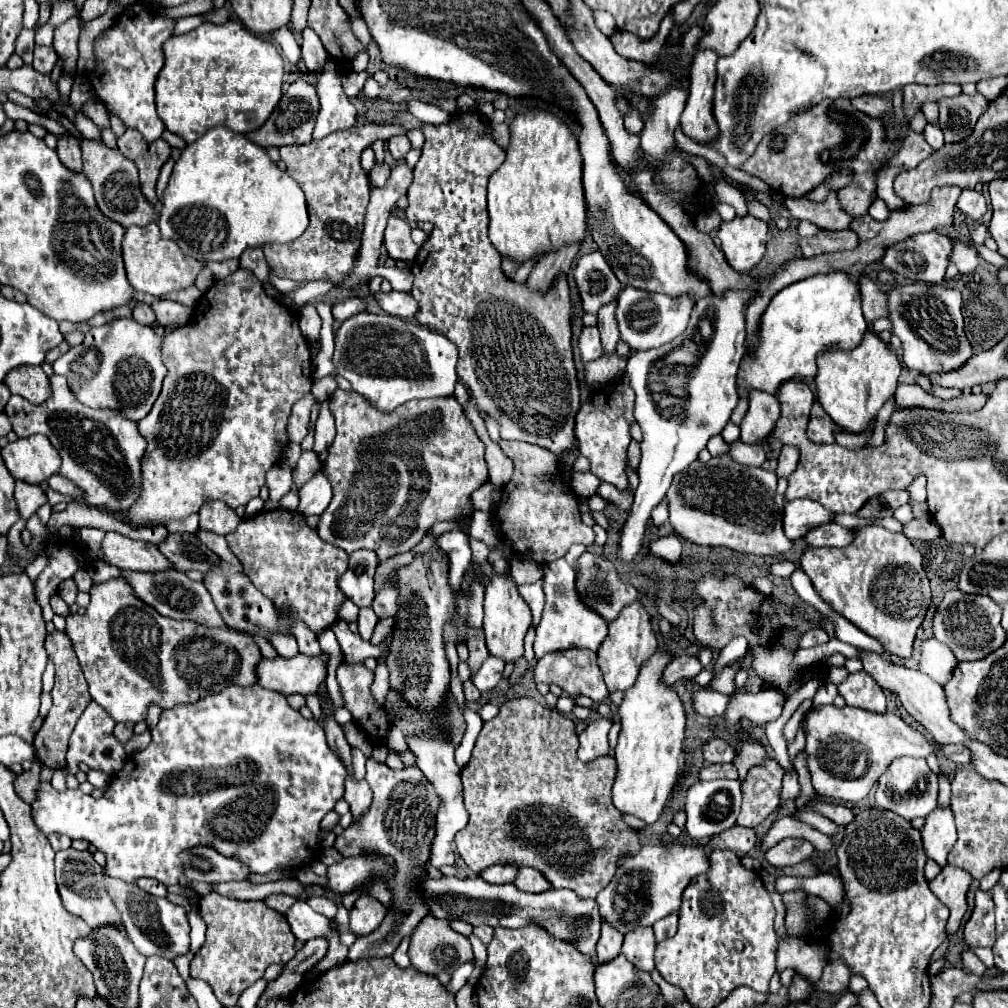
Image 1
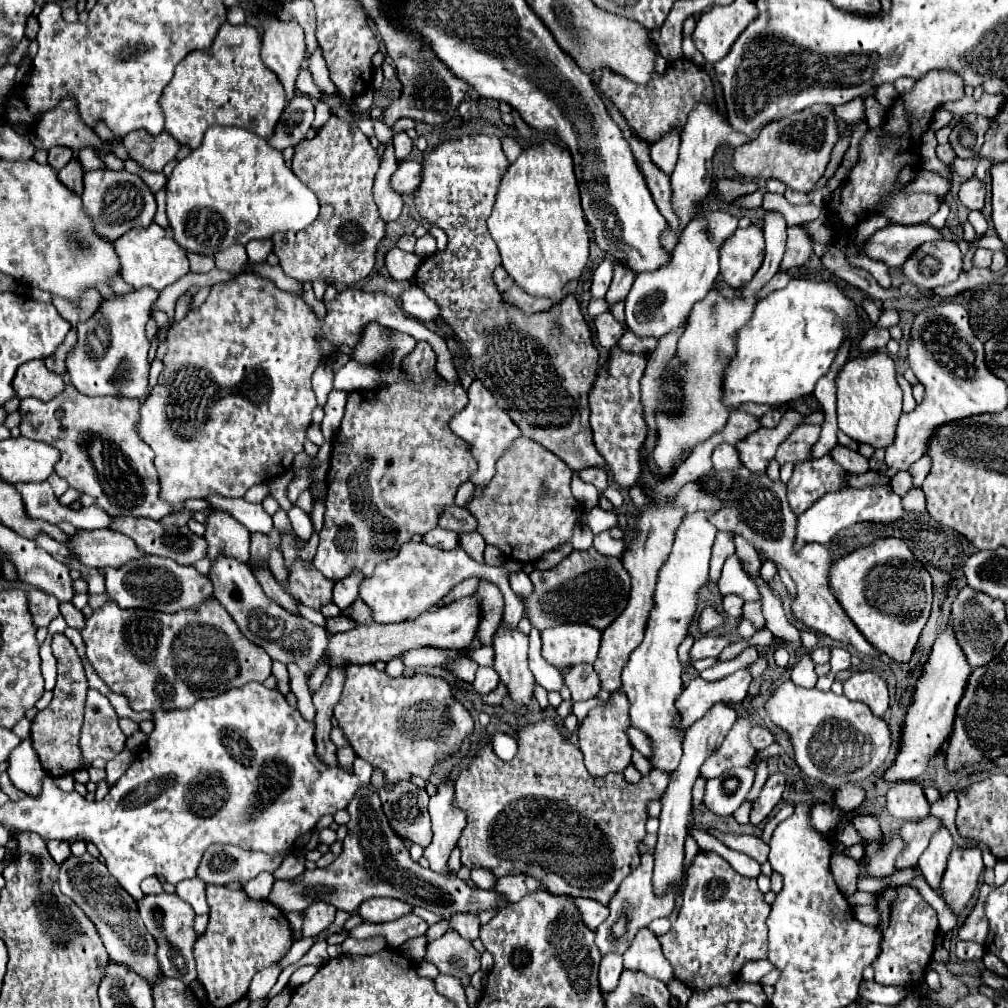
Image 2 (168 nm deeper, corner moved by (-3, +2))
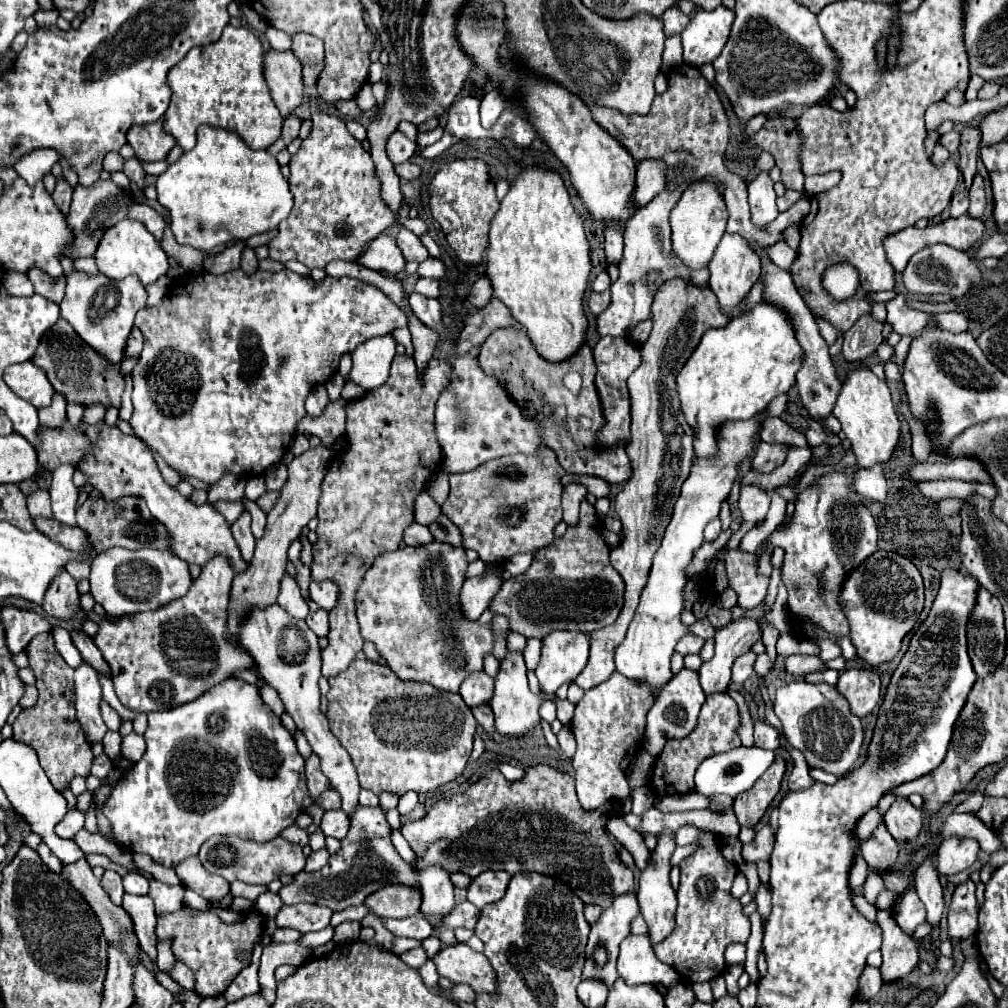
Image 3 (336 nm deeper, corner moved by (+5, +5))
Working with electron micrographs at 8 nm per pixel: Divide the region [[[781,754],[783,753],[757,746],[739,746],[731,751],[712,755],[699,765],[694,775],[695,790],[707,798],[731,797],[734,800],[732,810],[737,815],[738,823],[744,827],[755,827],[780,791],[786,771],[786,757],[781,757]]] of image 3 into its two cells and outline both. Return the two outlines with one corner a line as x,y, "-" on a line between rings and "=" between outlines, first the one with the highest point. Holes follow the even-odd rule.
739,746
731,751
712,755
699,765
694,775
695,790
707,798
728,796
735,800
741,793
746,793
753,787
755,781
759,780
759,777
773,764
776,754
776,752
757,746
=
777,753
773,764
770,765
759,780
746,793
741,793
733,802
732,810
737,815
738,823
744,827
755,827
765,811
770,807
781,787
783,774
786,771
786,757

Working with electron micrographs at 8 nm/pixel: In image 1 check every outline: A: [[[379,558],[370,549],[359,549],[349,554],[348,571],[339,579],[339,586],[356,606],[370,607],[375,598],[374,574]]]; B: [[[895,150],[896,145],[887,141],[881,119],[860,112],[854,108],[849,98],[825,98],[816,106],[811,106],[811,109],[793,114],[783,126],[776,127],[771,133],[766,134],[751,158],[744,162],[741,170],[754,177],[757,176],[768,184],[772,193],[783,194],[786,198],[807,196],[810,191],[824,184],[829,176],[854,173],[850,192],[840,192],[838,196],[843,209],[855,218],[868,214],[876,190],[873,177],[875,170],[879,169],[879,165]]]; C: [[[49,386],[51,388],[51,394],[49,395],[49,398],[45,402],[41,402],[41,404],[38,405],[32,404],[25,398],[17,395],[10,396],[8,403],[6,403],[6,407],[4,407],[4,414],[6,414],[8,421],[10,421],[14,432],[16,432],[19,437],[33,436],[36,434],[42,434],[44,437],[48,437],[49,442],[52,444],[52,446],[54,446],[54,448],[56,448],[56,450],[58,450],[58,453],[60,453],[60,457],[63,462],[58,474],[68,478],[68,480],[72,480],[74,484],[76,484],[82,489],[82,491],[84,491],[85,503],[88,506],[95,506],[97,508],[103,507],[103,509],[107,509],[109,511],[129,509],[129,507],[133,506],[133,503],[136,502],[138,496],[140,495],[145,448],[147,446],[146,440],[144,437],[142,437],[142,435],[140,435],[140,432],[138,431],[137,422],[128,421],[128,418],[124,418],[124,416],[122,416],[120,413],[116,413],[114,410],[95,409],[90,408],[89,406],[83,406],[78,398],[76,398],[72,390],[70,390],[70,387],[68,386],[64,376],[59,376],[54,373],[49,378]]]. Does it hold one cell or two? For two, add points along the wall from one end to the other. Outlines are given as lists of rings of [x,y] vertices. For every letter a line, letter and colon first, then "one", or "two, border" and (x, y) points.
A: one
B: one
C: one

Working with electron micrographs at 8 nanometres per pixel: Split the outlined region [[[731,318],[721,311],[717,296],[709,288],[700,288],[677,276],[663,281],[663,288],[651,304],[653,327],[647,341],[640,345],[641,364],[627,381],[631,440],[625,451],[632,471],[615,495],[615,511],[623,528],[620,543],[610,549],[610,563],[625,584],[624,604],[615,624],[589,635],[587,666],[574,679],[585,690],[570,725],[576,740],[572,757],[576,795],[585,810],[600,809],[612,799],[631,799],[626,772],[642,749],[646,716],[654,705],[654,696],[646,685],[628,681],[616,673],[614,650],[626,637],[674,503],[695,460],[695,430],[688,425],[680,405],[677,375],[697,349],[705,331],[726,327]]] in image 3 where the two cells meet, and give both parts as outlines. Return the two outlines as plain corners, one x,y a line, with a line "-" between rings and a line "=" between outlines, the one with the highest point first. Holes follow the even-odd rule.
681,277
663,281
663,288
651,304
653,327
647,341
640,345
641,364
627,381
630,400
631,440
625,446
630,459
631,477
615,495
615,511
622,523
621,541
610,549
610,563
625,584
624,604
615,624
589,635
587,666
574,683
587,691
611,678
616,672
614,650
626,637
628,626
639,606
641,592
683,482
695,460
695,430
685,420
677,389
677,375
708,329
726,327
732,316
723,313
717,296
=
616,672
608,681
588,689
584,694
576,704
570,725
576,740
572,765
580,805
585,810
595,810
612,799
631,799
626,772
642,749
646,716
654,705
654,696
646,685
628,681

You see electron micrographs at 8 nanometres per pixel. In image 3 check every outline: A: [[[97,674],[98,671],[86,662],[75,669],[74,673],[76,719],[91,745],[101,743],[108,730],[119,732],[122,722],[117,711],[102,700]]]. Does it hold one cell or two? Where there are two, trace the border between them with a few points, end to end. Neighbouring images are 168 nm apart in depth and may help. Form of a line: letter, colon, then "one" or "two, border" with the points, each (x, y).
A: two, border (102, 700), (99, 704), (100, 714), (108, 729)

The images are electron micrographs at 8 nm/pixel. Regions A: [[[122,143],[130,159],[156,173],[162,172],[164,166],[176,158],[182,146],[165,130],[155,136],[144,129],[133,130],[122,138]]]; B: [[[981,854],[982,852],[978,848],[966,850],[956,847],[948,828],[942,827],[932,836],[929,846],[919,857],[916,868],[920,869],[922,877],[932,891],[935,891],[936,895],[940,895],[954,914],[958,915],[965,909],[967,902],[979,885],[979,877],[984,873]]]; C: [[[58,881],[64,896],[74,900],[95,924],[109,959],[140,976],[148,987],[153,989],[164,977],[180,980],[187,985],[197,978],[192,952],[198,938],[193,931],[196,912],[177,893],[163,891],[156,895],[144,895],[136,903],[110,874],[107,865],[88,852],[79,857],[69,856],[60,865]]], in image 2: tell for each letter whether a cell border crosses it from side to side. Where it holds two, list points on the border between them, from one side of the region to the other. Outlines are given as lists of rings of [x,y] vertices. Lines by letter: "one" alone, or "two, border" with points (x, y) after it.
A: one
B: two, border (955, 846), (950, 850), (946, 859), (941, 879), (941, 895)
C: two, border (137, 903), (137, 911), (142, 922), (157, 945), (157, 959), (164, 976)

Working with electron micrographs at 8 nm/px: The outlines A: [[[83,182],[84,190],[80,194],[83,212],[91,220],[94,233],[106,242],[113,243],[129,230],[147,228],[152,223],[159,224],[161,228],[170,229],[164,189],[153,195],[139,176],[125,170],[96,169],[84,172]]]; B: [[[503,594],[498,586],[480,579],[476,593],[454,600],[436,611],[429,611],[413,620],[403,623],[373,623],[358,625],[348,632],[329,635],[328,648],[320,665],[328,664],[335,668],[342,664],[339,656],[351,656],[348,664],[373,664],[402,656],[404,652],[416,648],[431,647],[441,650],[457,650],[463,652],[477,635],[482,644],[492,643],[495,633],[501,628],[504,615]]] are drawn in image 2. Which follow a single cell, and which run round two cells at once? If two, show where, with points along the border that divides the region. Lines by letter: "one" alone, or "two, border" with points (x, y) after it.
A: two, border (154, 194), (156, 203), (153, 216), (154, 222)
B: two, border (475, 594), (481, 598), (481, 618), (478, 623), (477, 634)

